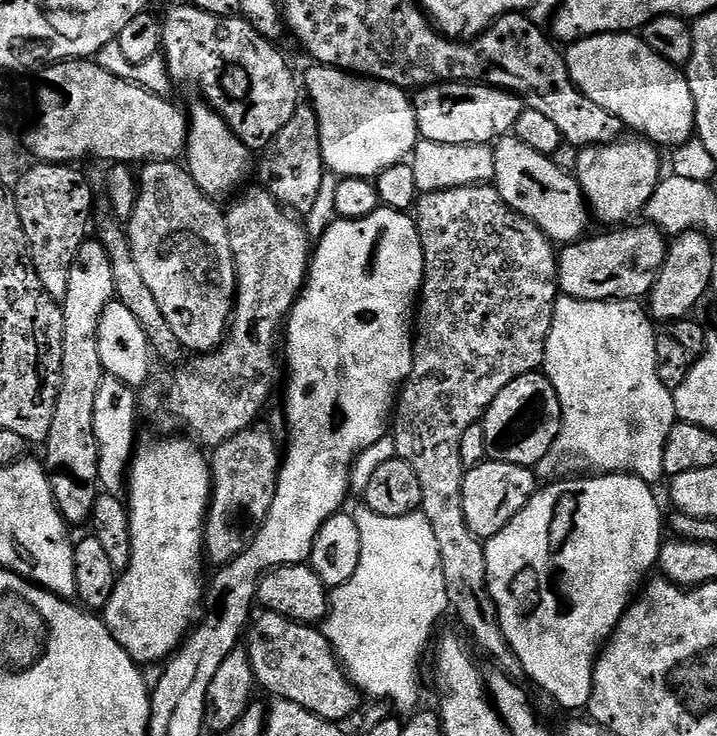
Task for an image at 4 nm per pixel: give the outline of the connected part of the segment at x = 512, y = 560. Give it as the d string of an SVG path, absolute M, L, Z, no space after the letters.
M592 474L589 477L589 480L560 478L555 482L545 483L533 494L530 502L526 502L526 506L522 511L501 532L494 534L494 538L490 538L484 545L486 570L488 571L488 589L496 603L502 630L506 634L518 662L522 662L524 676L527 679L532 679L542 691L549 692L562 707L580 708L580 710L588 707L596 661L604 645L608 643L612 633L616 631L618 622L623 618L628 605L632 603L634 593L641 587L645 577L649 575L647 572L651 568L655 569L657 567L662 543L662 535L660 536L660 504L656 501L655 494L652 493L655 492L653 485L647 484L640 477L631 474Z

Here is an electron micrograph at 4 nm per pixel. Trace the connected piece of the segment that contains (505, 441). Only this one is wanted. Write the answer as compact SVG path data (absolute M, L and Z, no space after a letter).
M543 371L527 372L522 378L514 378L484 412L482 423L488 459L535 469L536 464L550 454L560 433L561 418L558 394Z

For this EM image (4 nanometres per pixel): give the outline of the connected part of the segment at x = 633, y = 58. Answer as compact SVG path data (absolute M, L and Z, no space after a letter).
M619 32L618 34L602 34L578 40L567 45L566 59L570 78L590 102L598 102L602 110L610 110L614 118L624 123L625 129L634 131L647 138L657 146L675 146L693 139L696 130L696 111L694 110L694 94L690 94L688 77L677 65L666 62L666 58L658 58L650 46L639 35Z

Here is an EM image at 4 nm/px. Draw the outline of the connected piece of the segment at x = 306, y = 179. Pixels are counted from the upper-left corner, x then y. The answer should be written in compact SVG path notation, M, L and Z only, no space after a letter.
M310 102L297 103L290 122L279 131L263 153L264 160L258 166L259 180L273 197L286 208L306 216L313 209L314 200L326 178L321 152L321 131L318 116Z

